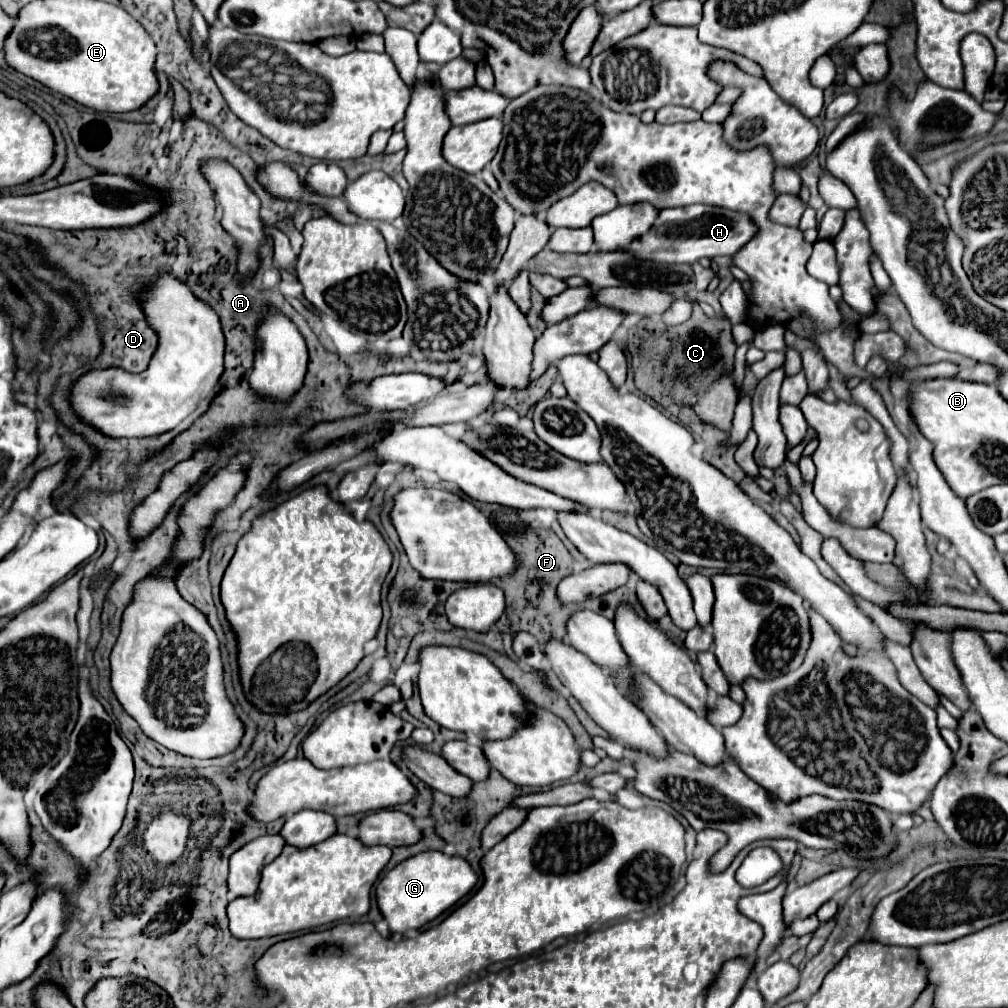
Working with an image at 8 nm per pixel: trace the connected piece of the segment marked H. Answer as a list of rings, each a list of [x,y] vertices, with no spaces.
[[[692,204],[684,208],[666,208],[656,216],[656,224],[640,236],[638,240],[628,242],[622,252],[632,252],[632,256],[640,256],[640,260],[656,260],[658,264],[694,264],[700,258],[716,258],[716,256],[732,256],[740,246],[744,246],[756,234],[754,222],[734,210]]]

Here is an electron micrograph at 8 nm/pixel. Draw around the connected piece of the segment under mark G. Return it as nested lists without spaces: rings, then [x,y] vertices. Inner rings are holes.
[[[428,850],[392,868],[386,878],[382,878],[382,882],[378,884],[376,900],[382,916],[390,926],[390,932],[404,934],[410,928],[418,930],[426,922],[438,918],[444,910],[464,898],[476,886],[476,882],[478,876],[468,864],[468,860],[460,860],[460,856],[446,856],[438,850]]]

